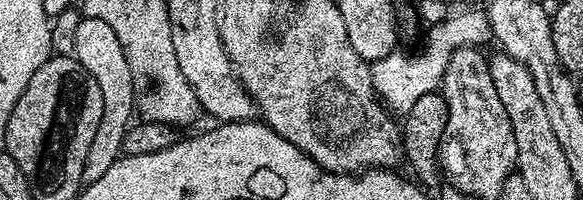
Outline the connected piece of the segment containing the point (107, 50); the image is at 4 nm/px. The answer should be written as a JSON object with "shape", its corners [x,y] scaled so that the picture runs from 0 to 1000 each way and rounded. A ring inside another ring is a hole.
{"shape":[[[142,80],[130,140],[127,200],[130,235],[125,280],[151,365],[160,420],[170,435],[177,515],[175,585],[170,595],[173,630],[165,660],[165,715],[154,725],[153,770],[148,775],[148,825],[142,835],[142,910],[151,920],[172,895],[175,855],[187,850],[202,800],[199,765],[206,760],[209,680],[214,675],[214,655],[225,620],[226,590],[223,585],[226,565],[230,575],[233,545],[237,450],[233,455],[230,425],[233,415],[233,380],[225,350],[223,325],[220,325],[202,180],[199,180],[187,115],[172,90]],[[177,715],[185,720],[178,735],[180,775],[172,825],[175,855],[168,845],[161,855],[161,830]]]}

